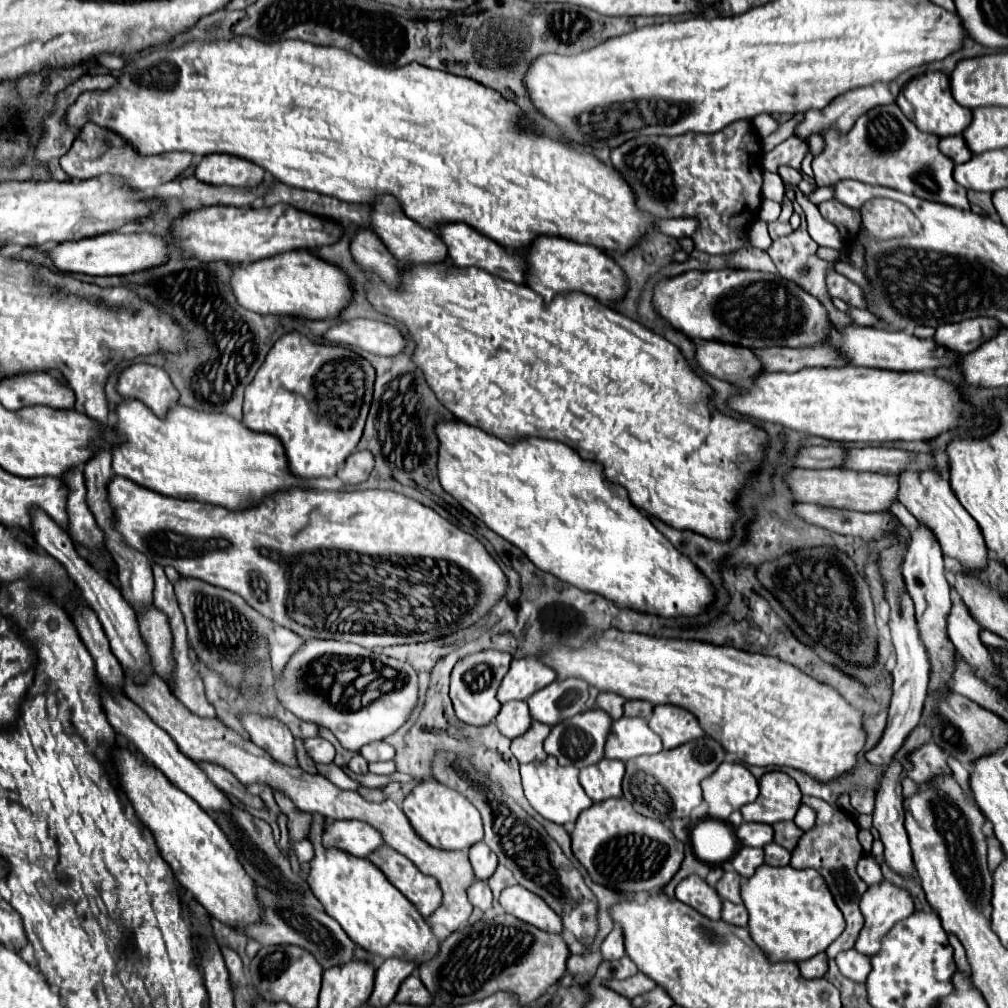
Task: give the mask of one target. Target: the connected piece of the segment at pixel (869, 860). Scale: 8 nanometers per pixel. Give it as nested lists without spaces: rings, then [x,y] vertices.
[[[865,855],[859,863],[857,863],[857,875],[869,885],[877,885],[883,881],[883,875],[881,875],[881,869],[879,869],[879,863],[871,857],[871,855]]]

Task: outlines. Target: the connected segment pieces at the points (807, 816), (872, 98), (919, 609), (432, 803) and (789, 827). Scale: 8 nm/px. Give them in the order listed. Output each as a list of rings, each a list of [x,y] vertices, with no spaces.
[[[801,805],[799,811],[797,811],[797,815],[795,815],[795,823],[797,823],[803,831],[809,831],[809,829],[815,825],[815,819],[817,819],[815,811],[813,811],[811,807],[807,807],[807,805]]]
[[[873,83],[847,91],[833,99],[825,109],[811,109],[805,113],[805,121],[795,129],[795,135],[809,137],[813,131],[821,133],[825,127],[835,127],[841,133],[847,133],[853,123],[877,105],[889,105],[895,97],[885,83]]]
[[[919,525],[911,533],[911,543],[907,547],[905,559],[903,559],[903,579],[907,583],[907,591],[915,601],[915,617],[919,621],[919,633],[923,643],[927,645],[927,653],[931,659],[931,687],[933,689],[947,689],[947,679],[951,673],[951,655],[953,655],[953,643],[947,637],[947,623],[945,617],[951,609],[951,587],[945,579],[945,565],[943,565],[943,551],[933,537],[931,529],[925,525]]]
[[[425,779],[419,781],[413,791],[403,801],[403,811],[407,819],[411,821],[413,829],[419,831],[419,837],[423,837],[427,843],[439,849],[469,849],[477,841],[483,839],[483,821],[481,813],[475,809],[473,803],[467,801],[459,791],[433,781]]]
[[[779,821],[773,825],[775,829],[775,843],[783,845],[787,851],[793,851],[803,831],[793,821]]]

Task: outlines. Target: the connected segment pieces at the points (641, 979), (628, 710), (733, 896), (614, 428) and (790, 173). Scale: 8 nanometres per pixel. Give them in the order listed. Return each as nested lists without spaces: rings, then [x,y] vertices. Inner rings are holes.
[[[637,973],[635,977],[629,977],[629,979],[623,979],[623,981],[603,981],[603,985],[615,989],[617,993],[621,993],[629,999],[655,989],[655,981],[647,979],[643,973]]]
[[[625,701],[625,715],[627,717],[649,719],[651,713],[653,713],[653,705],[649,701]]]
[[[733,869],[725,871],[725,875],[719,879],[719,883],[715,885],[717,893],[721,895],[721,899],[731,901],[731,903],[741,903],[741,895],[739,895],[739,887],[741,887],[741,875],[735,873]]]
[[[447,261],[443,263],[423,263],[423,265],[411,265],[411,263],[401,263],[401,281],[397,287],[387,285],[379,275],[367,271],[367,283],[365,283],[365,295],[371,307],[387,315],[399,323],[403,323],[415,341],[415,351],[413,351],[413,361],[415,365],[423,371],[427,385],[433,389],[437,399],[461,421],[481,427],[491,435],[497,435],[505,441],[515,441],[517,437],[523,435],[535,435],[543,439],[555,439],[571,449],[575,449],[583,459],[595,461],[603,465],[605,479],[611,485],[619,485],[629,493],[629,499],[635,507],[647,511],[653,517],[659,517],[667,525],[679,527],[679,529],[691,529],[695,533],[701,533],[705,537],[725,541],[733,533],[733,521],[739,517],[737,511],[733,509],[733,499],[735,493],[745,485],[745,479],[749,471],[753,471],[761,461],[763,461],[763,449],[767,445],[767,437],[761,429],[753,427],[749,421],[737,421],[727,415],[721,415],[713,409],[707,407],[707,399],[711,395],[711,389],[705,381],[701,381],[681,355],[681,351],[663,339],[661,335],[649,331],[647,327],[639,325],[637,321],[617,313],[615,309],[599,303],[597,299],[585,295],[585,293],[557,293],[553,303],[545,303],[539,293],[529,289],[527,285],[515,285],[507,279],[499,277],[499,287],[497,287],[497,277],[493,277],[487,271],[475,269],[475,267],[465,267],[459,269],[457,265],[449,265]]]
[[[779,167],[779,177],[785,181],[785,183],[789,183],[789,185],[797,185],[799,181],[801,181],[801,173],[799,171],[795,171],[795,169],[791,169],[791,167]]]

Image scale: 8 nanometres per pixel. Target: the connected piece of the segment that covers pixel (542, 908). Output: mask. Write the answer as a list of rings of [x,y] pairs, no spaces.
[[[521,885],[507,887],[501,893],[499,903],[505,909],[505,913],[509,913],[529,925],[535,925],[537,929],[543,929],[547,933],[563,931],[563,921],[559,921],[559,915],[541,897],[523,889]]]

